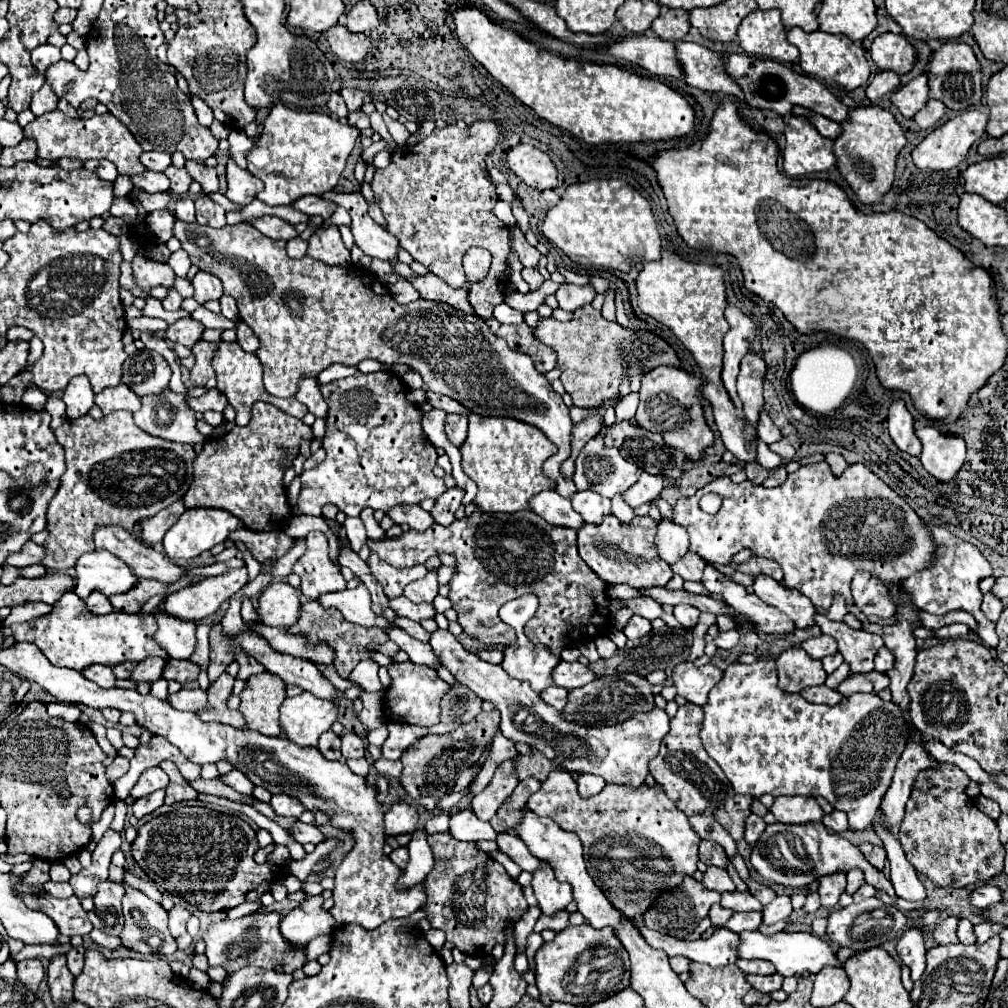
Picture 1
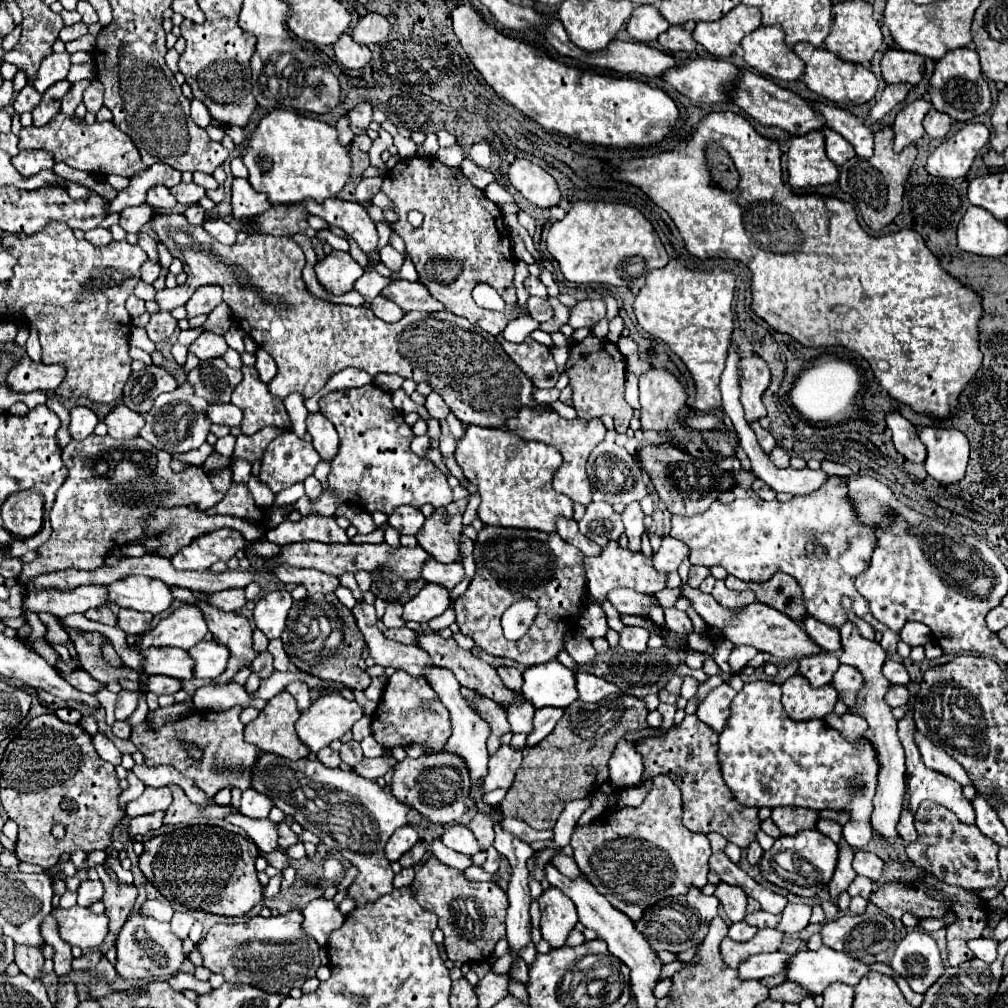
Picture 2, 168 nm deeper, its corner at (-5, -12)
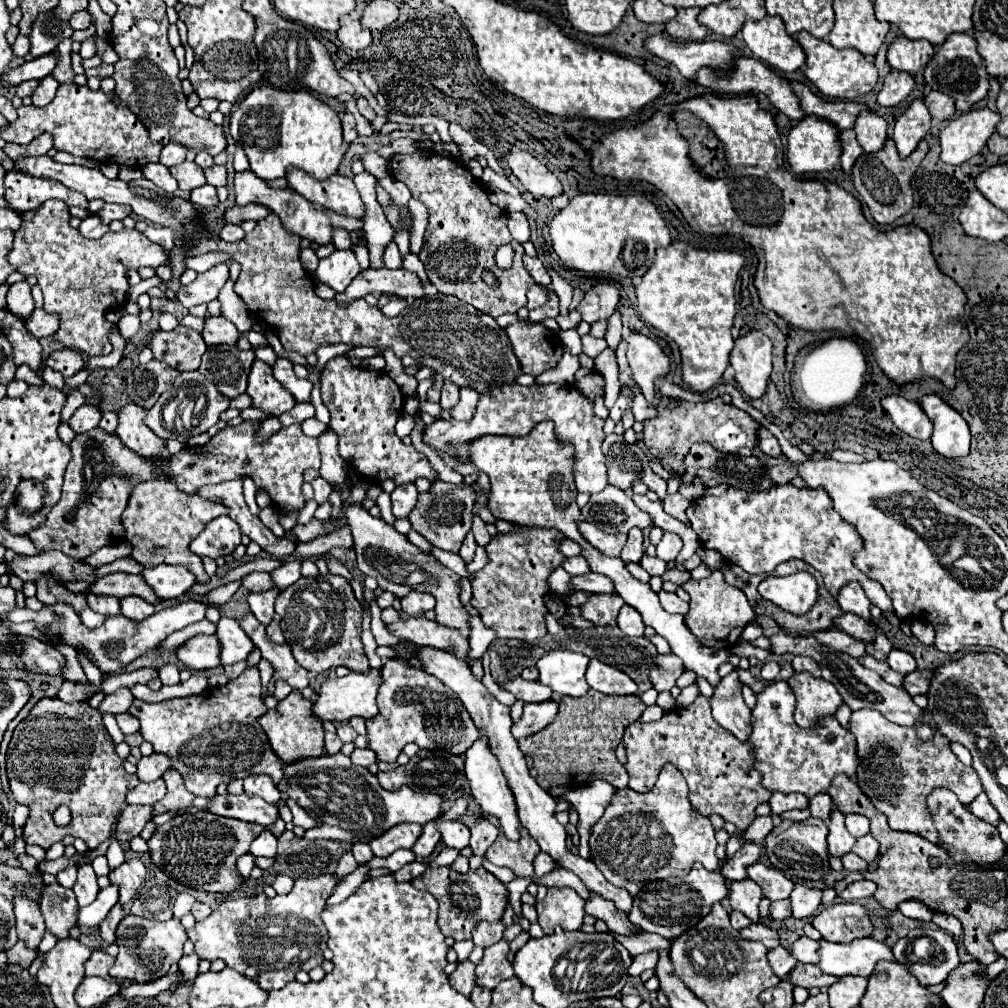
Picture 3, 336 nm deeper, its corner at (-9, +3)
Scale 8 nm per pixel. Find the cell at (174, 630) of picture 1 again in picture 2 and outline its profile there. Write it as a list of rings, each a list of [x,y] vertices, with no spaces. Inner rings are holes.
[[[200,641],[190,649],[190,655],[196,661],[194,677],[210,679],[210,681],[218,679],[222,671],[226,671],[230,659],[228,647],[224,647],[218,641]]]

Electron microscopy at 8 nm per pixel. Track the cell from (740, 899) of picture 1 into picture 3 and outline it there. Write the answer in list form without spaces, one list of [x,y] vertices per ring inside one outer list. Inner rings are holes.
[[[778,900],[770,904],[770,916],[776,920],[786,920],[790,918],[790,900]]]

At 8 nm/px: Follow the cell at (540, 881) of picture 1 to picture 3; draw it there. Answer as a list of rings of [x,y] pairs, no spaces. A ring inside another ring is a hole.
[[[548,888],[546,898],[536,904],[536,910],[544,932],[550,932],[554,926],[578,930],[584,918],[584,900],[572,888]]]

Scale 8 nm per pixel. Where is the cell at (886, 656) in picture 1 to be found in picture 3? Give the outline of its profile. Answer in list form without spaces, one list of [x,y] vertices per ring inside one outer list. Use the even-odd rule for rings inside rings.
[[[892,648],[888,658],[886,658],[888,666],[896,672],[902,672],[902,674],[910,674],[916,670],[916,662],[912,658],[912,654],[904,652],[904,650],[898,650],[898,648]]]

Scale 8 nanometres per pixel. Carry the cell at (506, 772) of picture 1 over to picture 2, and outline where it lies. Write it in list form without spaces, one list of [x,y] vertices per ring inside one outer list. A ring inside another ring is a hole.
[[[476,815],[468,829],[474,833],[478,845],[480,845],[480,851],[486,851],[492,841],[494,841],[494,823],[490,823],[490,819],[486,819],[486,815]]]

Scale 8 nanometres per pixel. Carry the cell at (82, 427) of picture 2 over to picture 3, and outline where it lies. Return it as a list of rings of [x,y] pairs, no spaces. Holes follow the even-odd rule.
[[[82,404],[74,414],[72,418],[68,420],[70,428],[76,432],[76,434],[82,434],[82,432],[88,432],[90,428],[96,428],[98,422],[100,422],[100,408],[94,408],[92,404]]]

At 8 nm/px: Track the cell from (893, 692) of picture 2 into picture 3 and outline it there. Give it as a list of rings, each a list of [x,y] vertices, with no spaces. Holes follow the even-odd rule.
[[[916,670],[916,672],[910,672],[910,674],[904,676],[904,688],[908,690],[910,696],[926,694],[932,676],[934,676],[932,670]]]

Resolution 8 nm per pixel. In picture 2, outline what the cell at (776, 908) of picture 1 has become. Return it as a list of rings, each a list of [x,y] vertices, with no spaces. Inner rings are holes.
[[[788,903],[786,911],[782,911],[782,921],[778,923],[778,931],[782,933],[800,933],[810,923],[812,907],[810,905],[794,905]]]

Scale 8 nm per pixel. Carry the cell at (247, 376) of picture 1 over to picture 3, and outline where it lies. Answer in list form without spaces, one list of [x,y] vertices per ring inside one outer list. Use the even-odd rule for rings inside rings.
[[[254,360],[250,376],[248,376],[248,390],[252,398],[252,408],[258,408],[266,412],[268,416],[280,416],[282,412],[288,412],[294,408],[296,400],[274,380],[274,374],[268,364]]]

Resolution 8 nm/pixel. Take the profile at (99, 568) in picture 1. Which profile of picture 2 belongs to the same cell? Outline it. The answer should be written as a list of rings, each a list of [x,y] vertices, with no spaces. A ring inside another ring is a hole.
[[[130,575],[122,579],[122,583],[112,583],[110,595],[114,595],[114,605],[118,607],[130,607],[152,615],[164,613],[174,601],[166,583],[160,579],[142,579],[138,575]]]

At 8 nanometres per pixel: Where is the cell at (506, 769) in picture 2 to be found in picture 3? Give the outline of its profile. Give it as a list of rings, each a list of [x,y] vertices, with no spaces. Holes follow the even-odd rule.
[[[548,700],[546,704],[524,704],[522,718],[512,726],[516,740],[522,736],[532,736],[532,734],[540,732],[554,720],[556,714],[558,714],[556,700]]]

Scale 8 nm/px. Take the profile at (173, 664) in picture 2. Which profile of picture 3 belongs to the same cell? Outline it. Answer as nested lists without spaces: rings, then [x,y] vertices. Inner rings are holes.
[[[198,634],[176,648],[178,660],[192,670],[208,670],[220,666],[218,652],[220,652],[218,638],[206,634]]]

